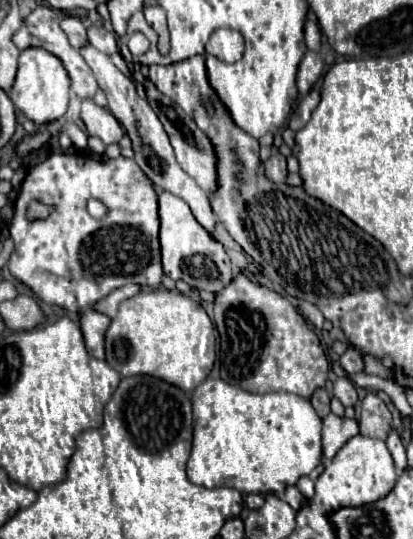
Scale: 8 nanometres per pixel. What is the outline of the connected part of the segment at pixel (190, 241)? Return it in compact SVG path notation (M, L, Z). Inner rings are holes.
M160 192L160 222L162 264L172 280L184 280L192 288L202 288L214 294L232 282L232 266L224 244L196 222L184 200L170 192Z

